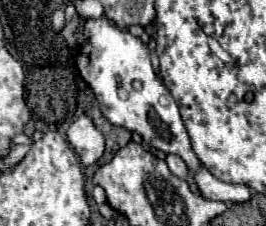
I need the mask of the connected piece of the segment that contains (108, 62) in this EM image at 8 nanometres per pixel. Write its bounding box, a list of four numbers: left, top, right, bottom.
[76,18,250,202]

